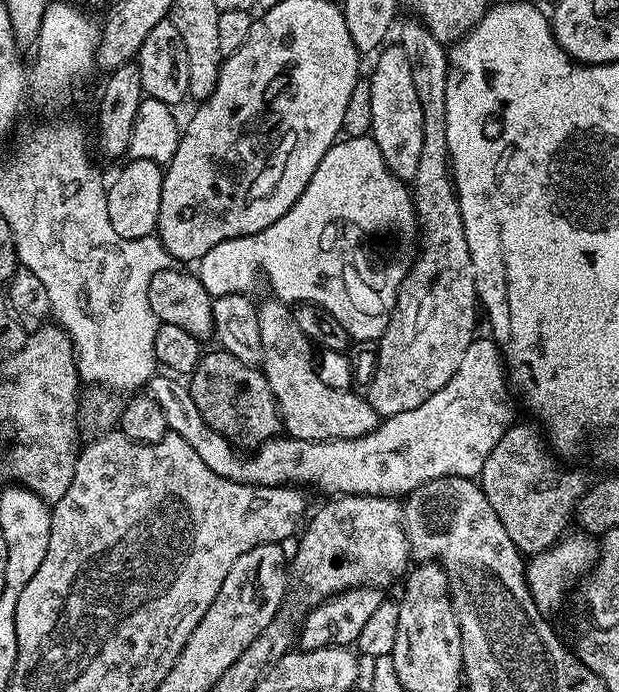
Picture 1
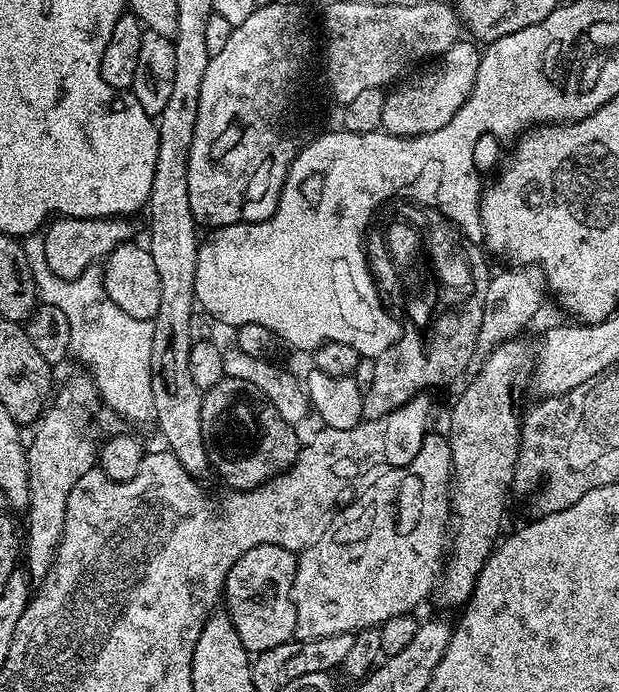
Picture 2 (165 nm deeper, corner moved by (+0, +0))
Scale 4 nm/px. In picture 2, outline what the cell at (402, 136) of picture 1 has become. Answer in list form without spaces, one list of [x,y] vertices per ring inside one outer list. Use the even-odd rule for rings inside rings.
[[[461,38],[441,54],[433,68],[401,79],[384,97],[381,129],[392,136],[421,136],[442,130],[475,88],[481,55],[481,49],[471,39]]]

